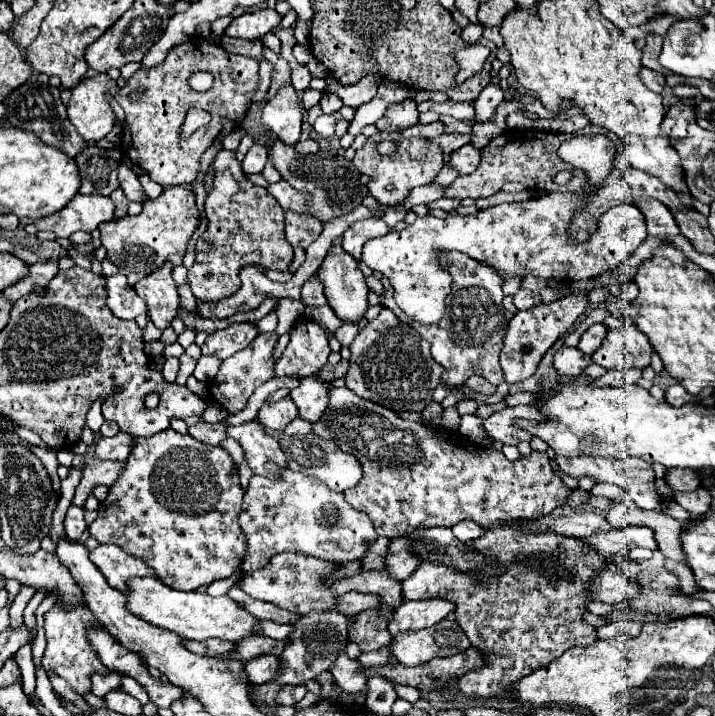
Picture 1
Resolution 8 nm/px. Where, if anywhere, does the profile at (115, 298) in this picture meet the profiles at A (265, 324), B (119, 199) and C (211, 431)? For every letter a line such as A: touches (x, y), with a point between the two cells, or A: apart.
A: apart
B: apart
C: apart

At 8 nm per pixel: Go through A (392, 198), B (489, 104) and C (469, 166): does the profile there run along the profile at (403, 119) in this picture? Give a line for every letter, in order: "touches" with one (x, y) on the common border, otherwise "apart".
A: touches (389, 131)
B: apart
C: apart

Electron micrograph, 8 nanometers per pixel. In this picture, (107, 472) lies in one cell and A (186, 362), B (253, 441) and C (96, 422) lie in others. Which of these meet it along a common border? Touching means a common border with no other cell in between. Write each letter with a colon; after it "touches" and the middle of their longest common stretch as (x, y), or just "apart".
A: apart
B: apart
C: apart

